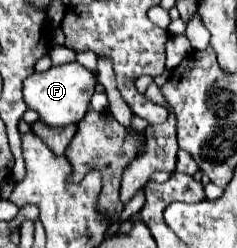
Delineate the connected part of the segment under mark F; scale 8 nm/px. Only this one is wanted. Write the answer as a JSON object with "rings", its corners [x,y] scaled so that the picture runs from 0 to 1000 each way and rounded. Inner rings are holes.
{"rings":[[[274,254],[198,278],[190,294],[139,294],[97,327],[97,399],[122,440],[165,456],[165,480],[207,512],[325,504],[376,440],[376,399],[401,367],[401,302],[333,254]]]}

